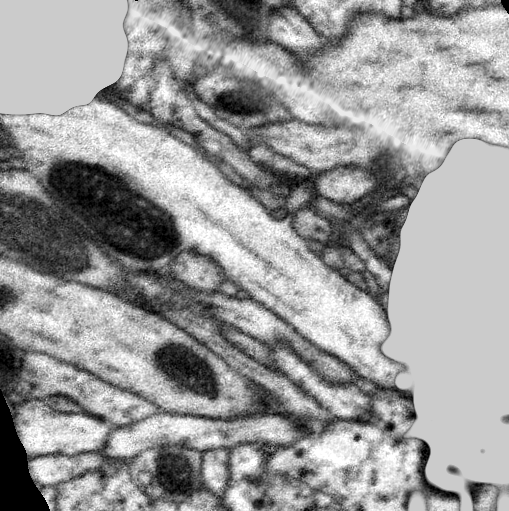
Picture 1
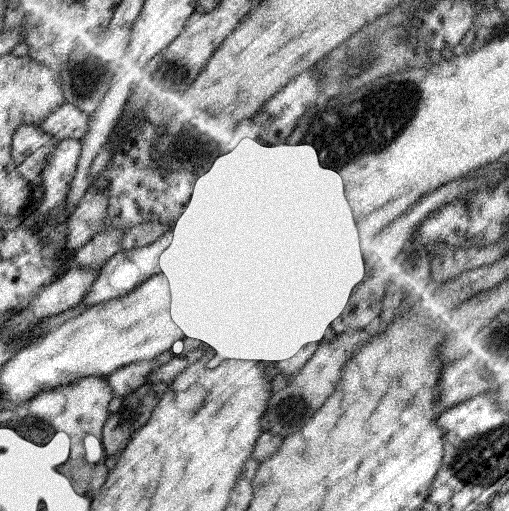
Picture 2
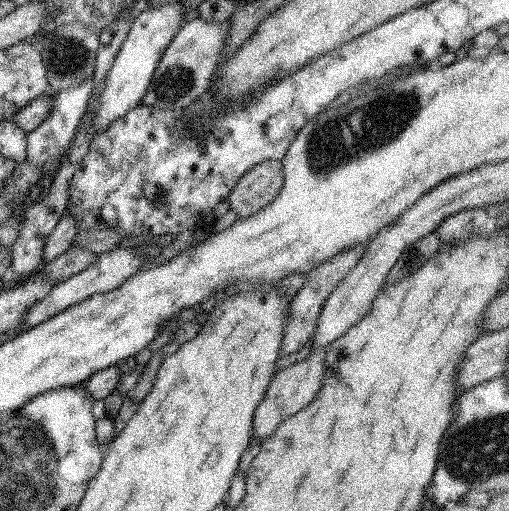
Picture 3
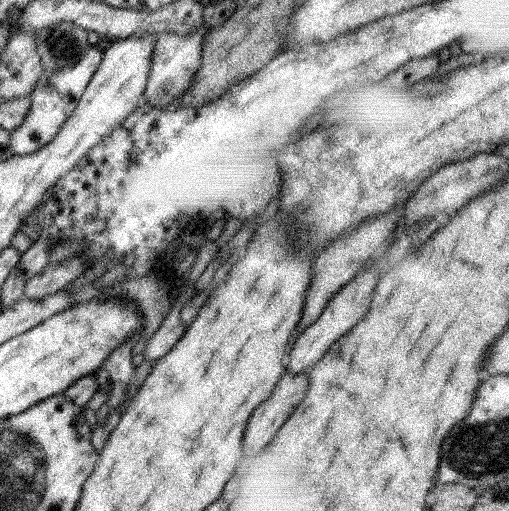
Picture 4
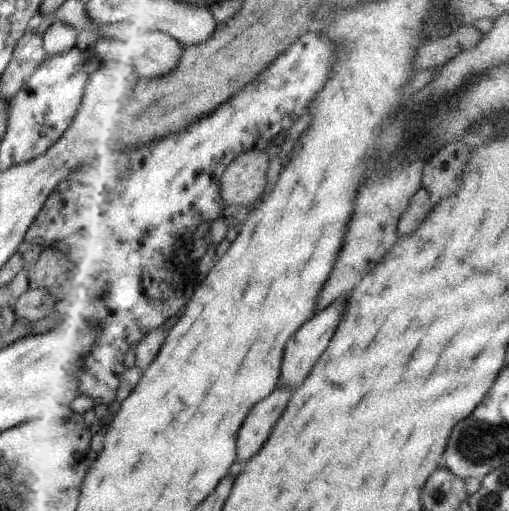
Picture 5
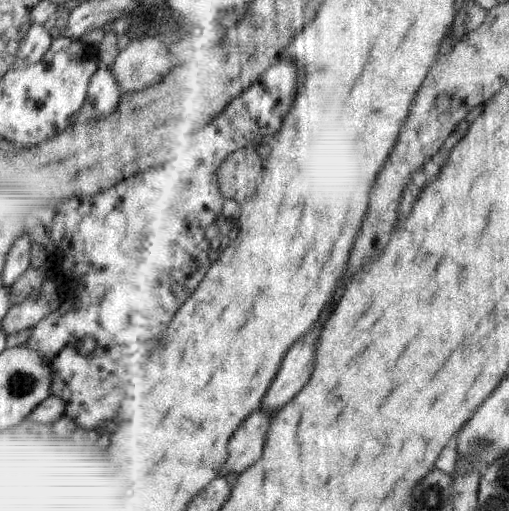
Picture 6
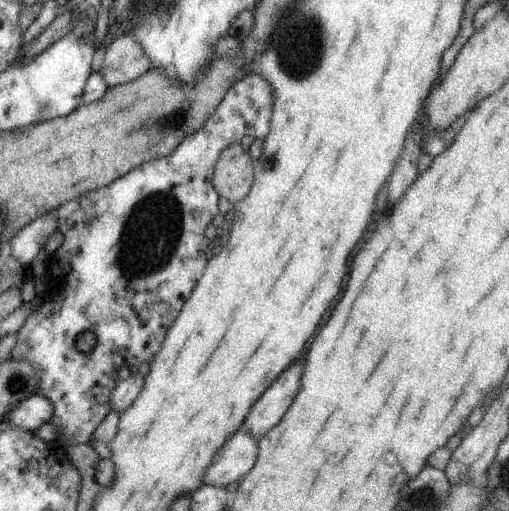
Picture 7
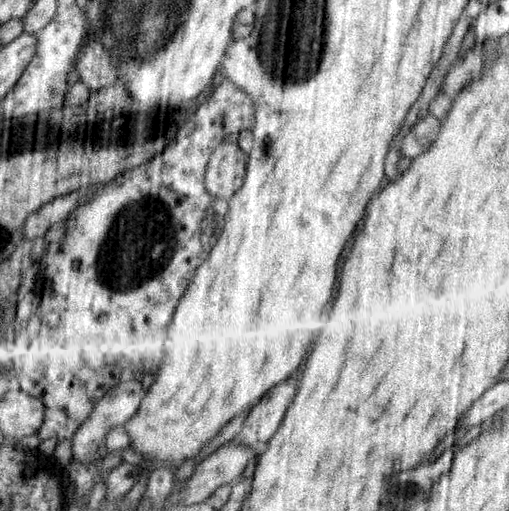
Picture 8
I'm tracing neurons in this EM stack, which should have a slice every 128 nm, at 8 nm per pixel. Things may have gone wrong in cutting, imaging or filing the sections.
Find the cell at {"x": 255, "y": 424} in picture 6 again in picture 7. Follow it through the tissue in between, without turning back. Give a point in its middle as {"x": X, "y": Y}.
{"x": 235, "y": 458}

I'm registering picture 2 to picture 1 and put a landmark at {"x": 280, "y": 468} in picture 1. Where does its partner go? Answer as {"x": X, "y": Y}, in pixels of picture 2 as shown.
{"x": 63, "y": 189}

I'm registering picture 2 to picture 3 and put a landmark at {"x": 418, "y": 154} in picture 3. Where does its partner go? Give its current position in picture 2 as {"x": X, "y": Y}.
{"x": 412, "y": 149}

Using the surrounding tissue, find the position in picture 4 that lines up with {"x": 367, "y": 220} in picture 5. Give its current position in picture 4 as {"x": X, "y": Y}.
{"x": 366, "y": 227}

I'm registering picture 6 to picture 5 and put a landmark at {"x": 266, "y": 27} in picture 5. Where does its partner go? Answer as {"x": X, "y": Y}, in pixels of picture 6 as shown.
{"x": 266, "y": 28}

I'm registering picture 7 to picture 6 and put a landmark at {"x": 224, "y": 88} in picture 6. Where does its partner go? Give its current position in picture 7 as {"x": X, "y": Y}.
{"x": 224, "y": 94}

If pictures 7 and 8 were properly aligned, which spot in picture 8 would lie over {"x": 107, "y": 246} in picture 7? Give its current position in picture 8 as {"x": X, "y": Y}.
{"x": 101, "y": 247}

